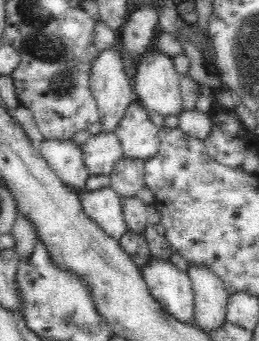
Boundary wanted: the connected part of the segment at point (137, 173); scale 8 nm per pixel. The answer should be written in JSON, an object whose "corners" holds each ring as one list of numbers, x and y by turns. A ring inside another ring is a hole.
{"corners":[[121,158,111,172,110,188,119,197,135,197,144,182,144,161,140,159]]}

